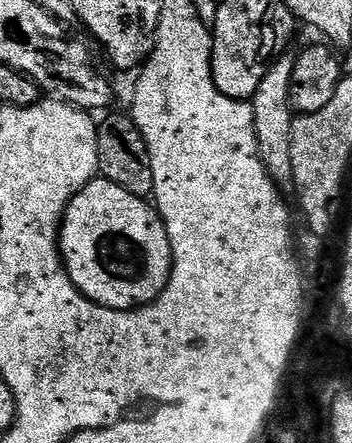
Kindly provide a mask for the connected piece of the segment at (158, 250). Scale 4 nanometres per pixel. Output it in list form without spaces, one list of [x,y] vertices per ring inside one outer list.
[[[96,178],[84,186],[77,195],[74,196],[67,204],[67,209],[63,212],[63,223],[59,225],[59,255],[63,257],[63,267],[67,269],[69,278],[77,287],[79,293],[87,296],[94,304],[99,304],[102,308],[112,308],[118,312],[128,312],[130,308],[144,308],[147,304],[152,304],[155,299],[165,290],[165,286],[171,277],[171,243],[169,242],[169,234],[163,225],[163,219],[160,218],[158,212],[144,197],[129,194],[129,190],[121,190],[121,186],[117,186],[113,182],[102,178]]]

